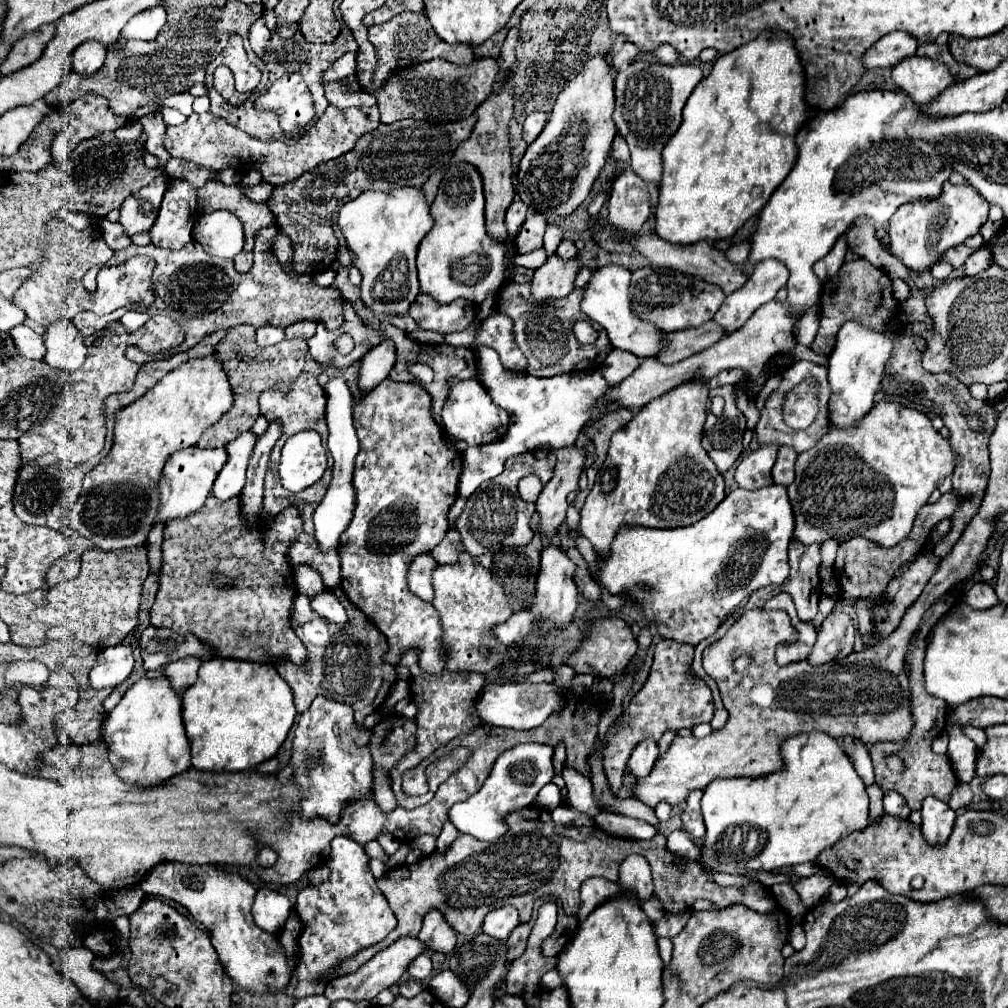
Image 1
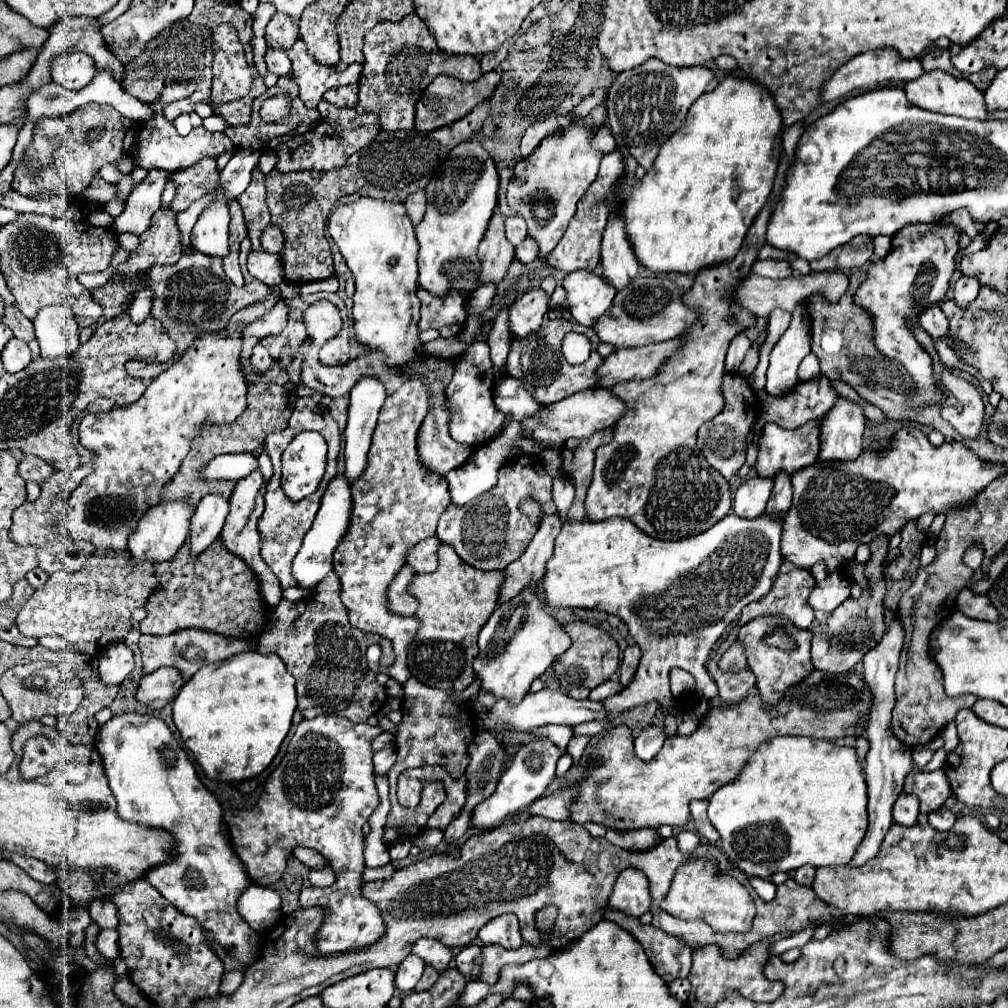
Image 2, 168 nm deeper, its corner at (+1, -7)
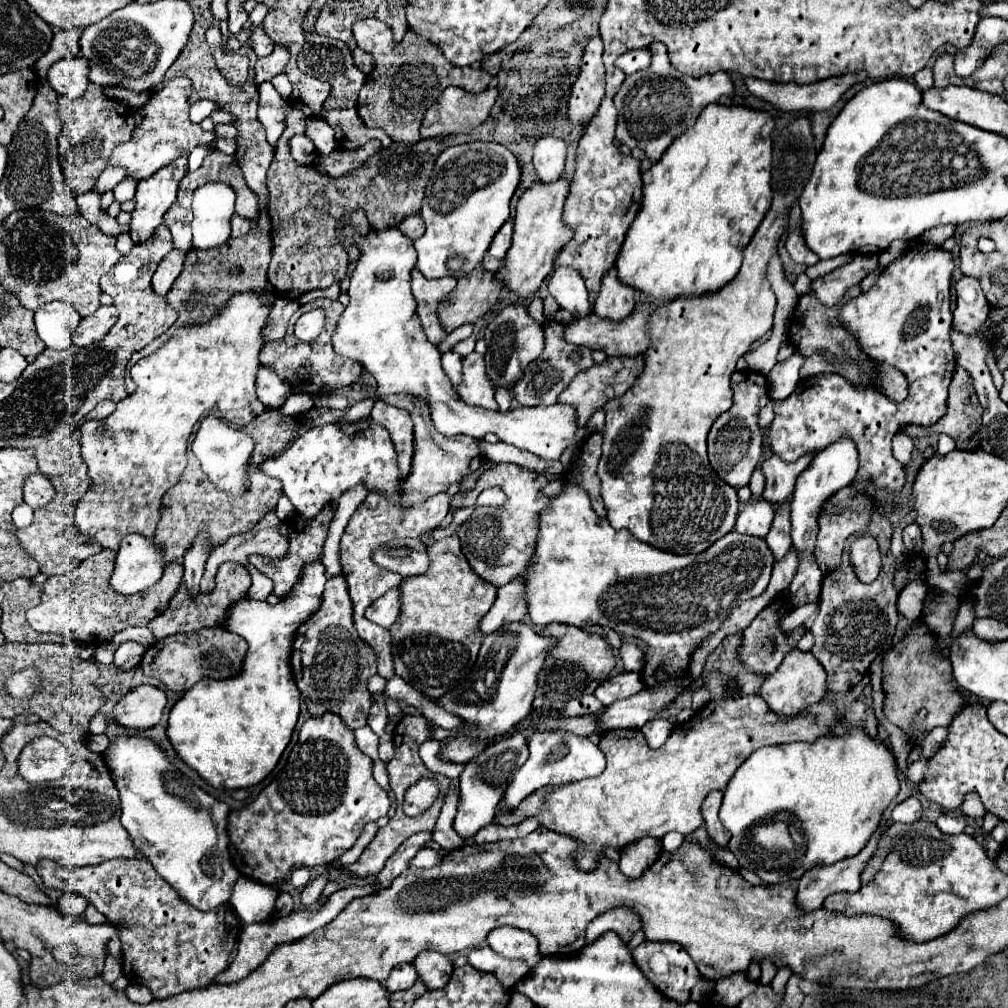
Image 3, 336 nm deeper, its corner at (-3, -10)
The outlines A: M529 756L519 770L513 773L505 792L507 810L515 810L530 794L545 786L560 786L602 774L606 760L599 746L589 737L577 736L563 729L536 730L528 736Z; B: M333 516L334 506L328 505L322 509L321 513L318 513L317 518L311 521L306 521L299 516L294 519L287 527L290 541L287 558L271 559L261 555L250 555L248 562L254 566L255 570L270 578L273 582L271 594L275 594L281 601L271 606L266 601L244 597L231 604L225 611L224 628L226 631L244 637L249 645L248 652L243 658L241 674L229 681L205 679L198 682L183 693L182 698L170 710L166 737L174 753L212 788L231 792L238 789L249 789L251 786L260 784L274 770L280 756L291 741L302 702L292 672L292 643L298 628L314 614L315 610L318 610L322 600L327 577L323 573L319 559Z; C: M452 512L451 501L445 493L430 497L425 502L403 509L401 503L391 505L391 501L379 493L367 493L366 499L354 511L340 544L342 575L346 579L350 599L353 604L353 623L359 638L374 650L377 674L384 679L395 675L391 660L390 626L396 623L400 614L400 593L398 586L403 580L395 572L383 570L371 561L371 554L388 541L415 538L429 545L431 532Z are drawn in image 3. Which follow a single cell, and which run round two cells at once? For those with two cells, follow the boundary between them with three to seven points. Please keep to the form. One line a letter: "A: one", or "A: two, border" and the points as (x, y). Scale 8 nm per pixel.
A: one
B: two, border (318, 561), (308, 564), (302, 570), (297, 582), (283, 599)
C: two, border (396, 587), (388, 589), (364, 611), (364, 615), (368, 619), (388, 629)

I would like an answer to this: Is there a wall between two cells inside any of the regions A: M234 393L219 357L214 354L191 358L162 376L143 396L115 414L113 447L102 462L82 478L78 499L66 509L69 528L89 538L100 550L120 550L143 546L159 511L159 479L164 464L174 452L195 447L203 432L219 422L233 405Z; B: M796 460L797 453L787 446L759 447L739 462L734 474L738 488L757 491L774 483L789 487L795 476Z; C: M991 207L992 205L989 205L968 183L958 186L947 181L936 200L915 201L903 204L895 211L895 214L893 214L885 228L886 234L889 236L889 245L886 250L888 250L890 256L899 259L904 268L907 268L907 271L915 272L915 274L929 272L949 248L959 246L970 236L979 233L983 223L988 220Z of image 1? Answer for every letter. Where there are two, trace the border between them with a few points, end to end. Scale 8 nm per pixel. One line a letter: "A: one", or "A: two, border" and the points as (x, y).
A: one
B: two, border (778, 447), (771, 470), (773, 483)
C: one

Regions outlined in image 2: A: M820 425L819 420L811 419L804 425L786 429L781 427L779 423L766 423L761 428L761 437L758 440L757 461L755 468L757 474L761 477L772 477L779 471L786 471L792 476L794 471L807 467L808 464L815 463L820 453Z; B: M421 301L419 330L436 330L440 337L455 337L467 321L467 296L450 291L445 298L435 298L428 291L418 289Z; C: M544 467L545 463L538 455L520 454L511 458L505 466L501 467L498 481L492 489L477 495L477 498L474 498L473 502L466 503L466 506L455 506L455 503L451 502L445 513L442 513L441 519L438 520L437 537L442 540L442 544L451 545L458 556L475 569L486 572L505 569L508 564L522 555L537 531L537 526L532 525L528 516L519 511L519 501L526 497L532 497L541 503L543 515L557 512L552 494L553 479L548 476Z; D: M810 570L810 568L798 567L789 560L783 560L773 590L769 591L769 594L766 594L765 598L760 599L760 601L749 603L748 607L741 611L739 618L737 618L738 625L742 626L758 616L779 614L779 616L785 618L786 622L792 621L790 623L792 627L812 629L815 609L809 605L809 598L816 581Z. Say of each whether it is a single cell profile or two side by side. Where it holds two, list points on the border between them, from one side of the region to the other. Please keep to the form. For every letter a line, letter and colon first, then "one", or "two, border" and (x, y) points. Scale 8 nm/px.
A: one
B: one
C: one
D: one

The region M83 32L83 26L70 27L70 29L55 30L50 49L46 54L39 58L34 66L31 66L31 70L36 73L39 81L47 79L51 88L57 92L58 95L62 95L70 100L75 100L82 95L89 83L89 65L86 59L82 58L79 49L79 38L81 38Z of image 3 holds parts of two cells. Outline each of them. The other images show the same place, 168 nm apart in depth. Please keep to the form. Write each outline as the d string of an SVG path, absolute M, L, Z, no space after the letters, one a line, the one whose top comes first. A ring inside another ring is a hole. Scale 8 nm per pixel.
M83 26L70 27L70 29L55 30L50 49L39 58L31 70L36 73L39 81L47 79L49 68L62 58L72 58L80 55L79 38L81 38Z
M81 55L62 58L49 68L47 82L58 95L75 100L84 95L90 84L89 72L89 65Z

